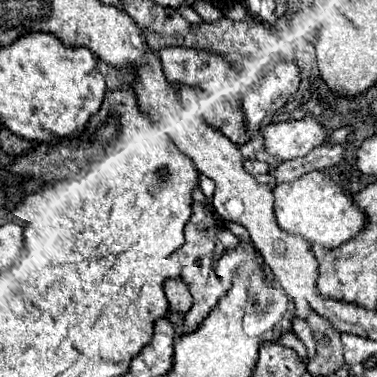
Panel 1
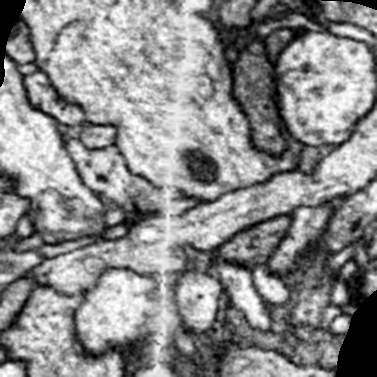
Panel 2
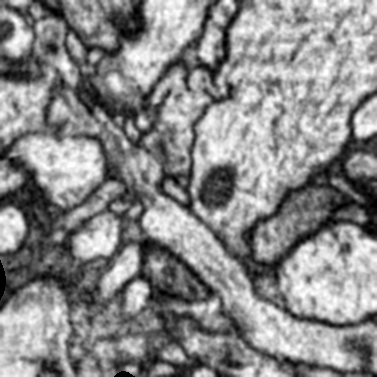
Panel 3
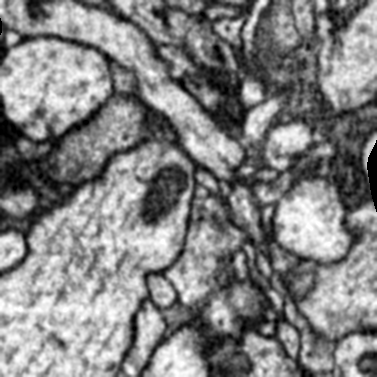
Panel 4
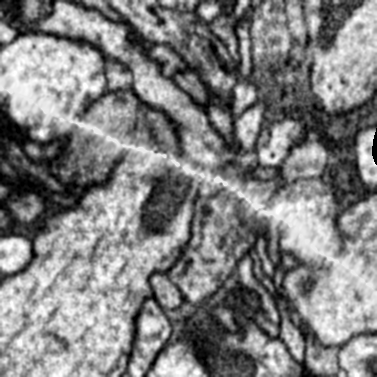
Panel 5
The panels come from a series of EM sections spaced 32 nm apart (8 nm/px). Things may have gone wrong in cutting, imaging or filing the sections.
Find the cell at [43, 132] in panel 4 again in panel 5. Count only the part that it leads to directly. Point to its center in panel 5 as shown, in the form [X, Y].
[41, 84]

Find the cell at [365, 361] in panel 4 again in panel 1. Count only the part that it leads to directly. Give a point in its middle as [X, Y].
[370, 361]

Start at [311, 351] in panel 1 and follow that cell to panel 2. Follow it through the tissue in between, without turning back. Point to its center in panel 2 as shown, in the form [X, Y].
[35, 241]

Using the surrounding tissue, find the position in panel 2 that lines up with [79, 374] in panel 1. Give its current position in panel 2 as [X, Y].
[46, 16]

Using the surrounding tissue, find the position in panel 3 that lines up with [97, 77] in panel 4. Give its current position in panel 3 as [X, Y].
[294, 289]

